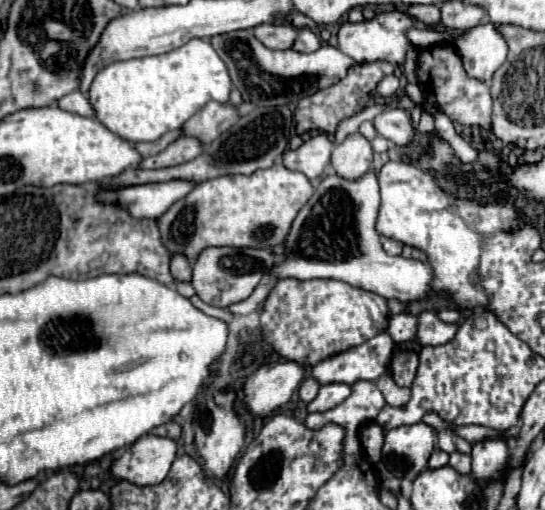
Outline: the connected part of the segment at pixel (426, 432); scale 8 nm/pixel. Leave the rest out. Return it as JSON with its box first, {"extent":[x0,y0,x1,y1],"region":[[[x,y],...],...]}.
{"extent":[382,415,436,480],"region":[[[427,415],[424,416],[424,422],[386,432],[382,460],[384,466],[400,480],[414,480],[422,470],[426,470],[428,458],[434,452],[436,430],[432,428],[433,423]]]}

